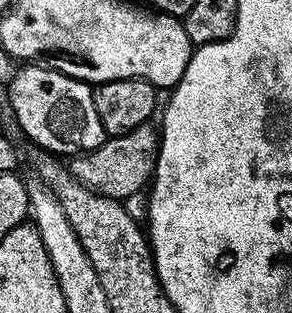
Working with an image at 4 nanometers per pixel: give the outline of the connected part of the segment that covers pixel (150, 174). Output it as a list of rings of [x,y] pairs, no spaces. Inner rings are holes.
[[[153,125],[132,128],[132,132],[115,138],[107,137],[95,150],[71,157],[68,165],[70,173],[83,182],[89,190],[103,194],[105,198],[125,200],[134,194],[142,194],[154,177],[154,165],[158,163],[160,134]]]

